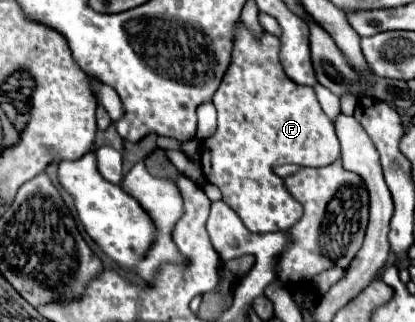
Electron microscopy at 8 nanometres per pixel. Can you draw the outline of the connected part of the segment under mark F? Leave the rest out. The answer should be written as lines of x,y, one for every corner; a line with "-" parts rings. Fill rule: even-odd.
241,21
236,24
231,63
227,73
215,91
213,103
219,113
219,125
215,135
201,141
201,167
209,183
217,185
223,193
223,201
241,217
245,227
255,233
273,233
291,229
303,215
303,205
299,205
287,191
283,179
275,175
275,167
287,163
311,163
311,161
333,161
331,155
339,155
339,139
335,135
333,123
323,113
313,87
297,85
287,77
281,61
279,37
263,33
255,37

